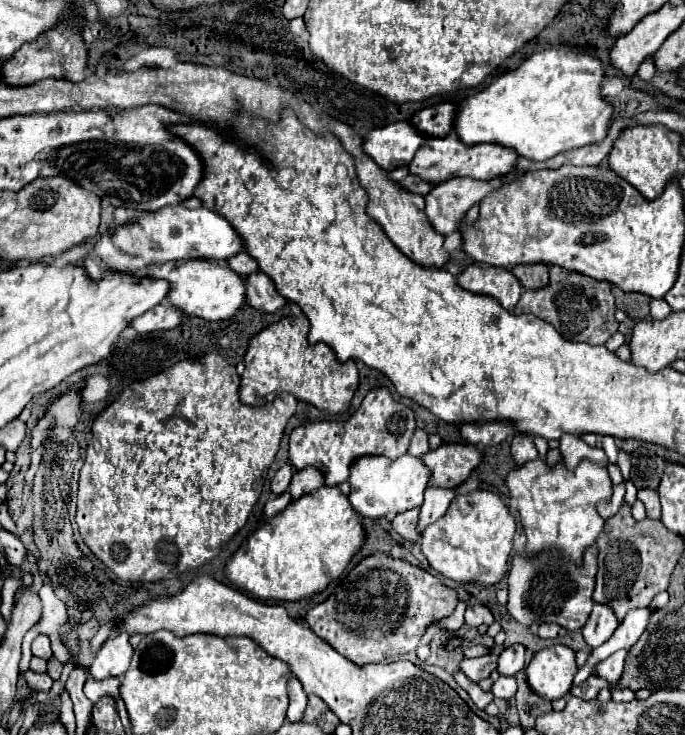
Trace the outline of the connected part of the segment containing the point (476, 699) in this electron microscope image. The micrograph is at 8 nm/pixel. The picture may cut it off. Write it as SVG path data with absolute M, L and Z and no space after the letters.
M453 676L455 678L455 682L471 696L471 700L473 700L473 704L477 706L477 708L485 708L491 700L493 700L493 694L491 692L483 692L481 688L479 688L479 684L475 684L475 682L471 682L471 680L467 680L465 676Z

